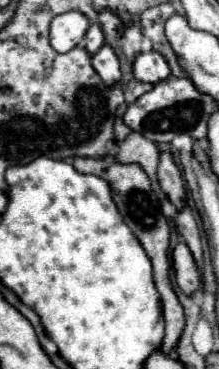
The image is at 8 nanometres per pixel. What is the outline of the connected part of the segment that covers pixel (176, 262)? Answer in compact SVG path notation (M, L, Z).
M183 241L173 249L173 267L175 267L175 279L177 279L179 289L185 295L193 297L201 285L201 271L195 265L195 259L193 259L187 243L183 243Z

